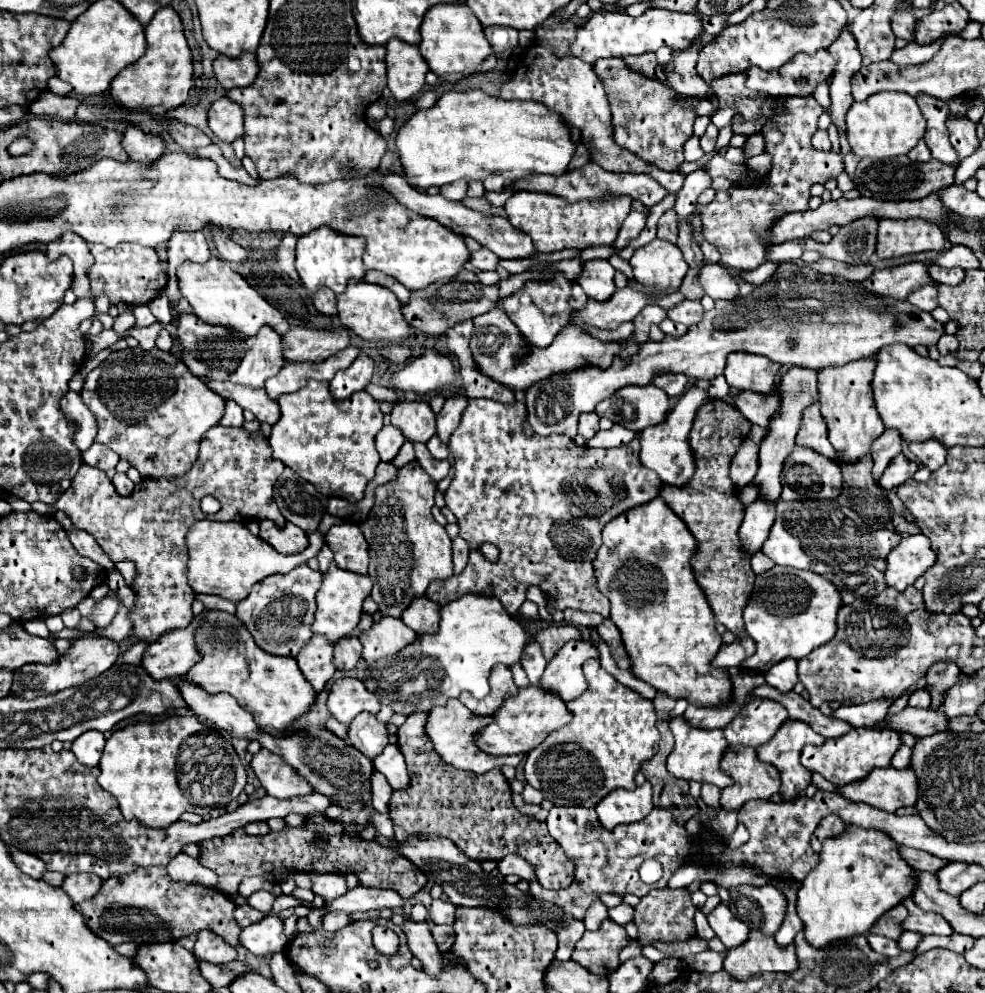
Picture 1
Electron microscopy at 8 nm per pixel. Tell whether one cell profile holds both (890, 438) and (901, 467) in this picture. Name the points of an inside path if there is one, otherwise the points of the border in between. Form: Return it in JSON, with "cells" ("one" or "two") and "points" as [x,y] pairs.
{"cells":"two","points":[[879,486],[879,478],[882,478],[890,461],[902,452]]}

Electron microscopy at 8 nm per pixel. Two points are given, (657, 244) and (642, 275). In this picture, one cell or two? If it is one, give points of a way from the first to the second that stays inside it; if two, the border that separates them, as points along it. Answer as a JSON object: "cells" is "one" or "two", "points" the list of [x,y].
{"cells":"one","points":[[653,260]]}

